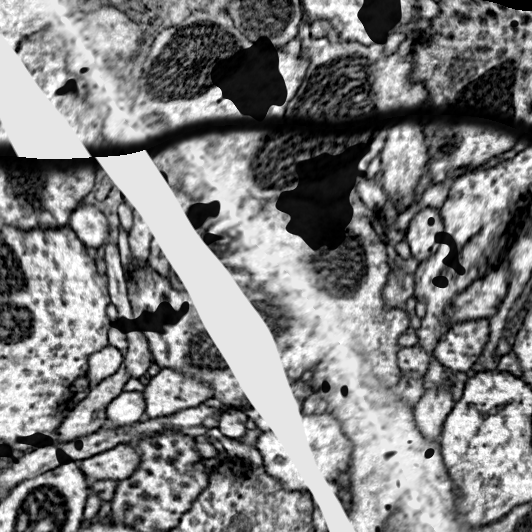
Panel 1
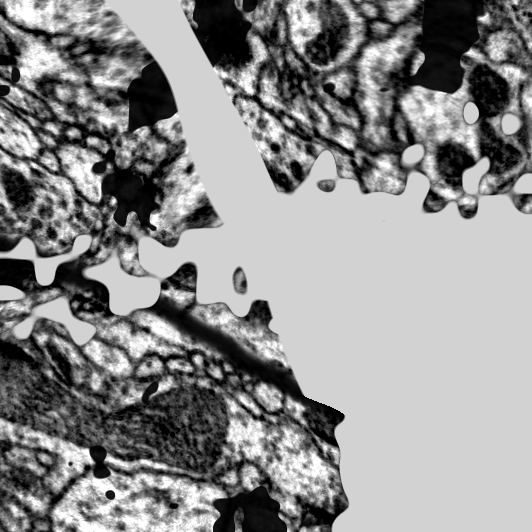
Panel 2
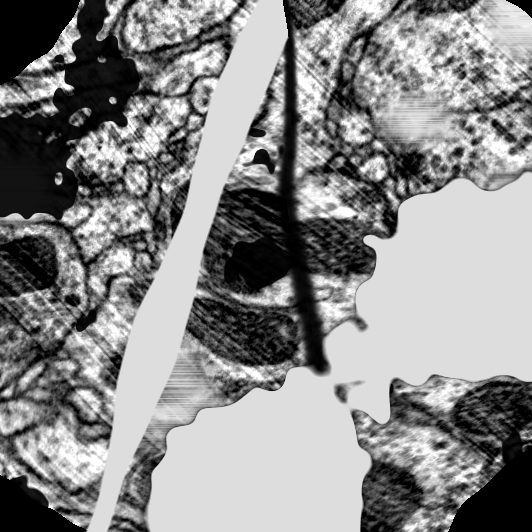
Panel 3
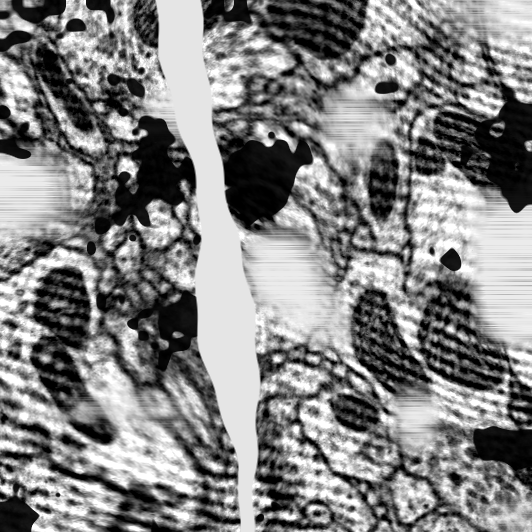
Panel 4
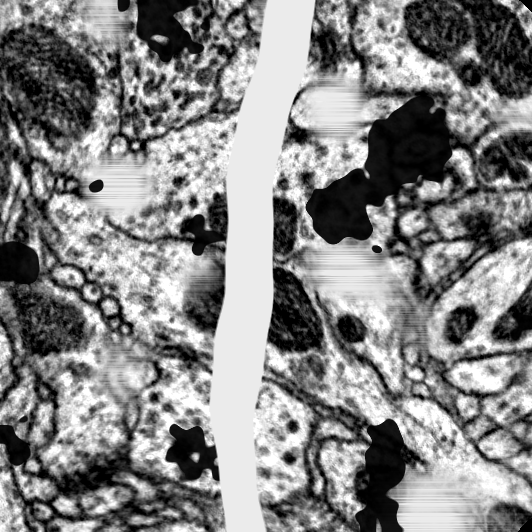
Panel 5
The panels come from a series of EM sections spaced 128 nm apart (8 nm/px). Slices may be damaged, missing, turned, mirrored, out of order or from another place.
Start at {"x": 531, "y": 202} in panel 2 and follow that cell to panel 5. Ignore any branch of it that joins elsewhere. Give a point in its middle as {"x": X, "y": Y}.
{"x": 466, "y": 404}

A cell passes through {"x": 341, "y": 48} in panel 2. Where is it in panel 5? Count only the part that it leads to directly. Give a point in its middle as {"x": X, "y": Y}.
{"x": 514, "y": 155}

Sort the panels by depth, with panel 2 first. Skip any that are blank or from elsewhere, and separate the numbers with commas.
2, 5, 3, 1, 4

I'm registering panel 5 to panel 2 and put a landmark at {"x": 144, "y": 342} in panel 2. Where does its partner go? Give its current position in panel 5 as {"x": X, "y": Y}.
{"x": 92, "y": 256}

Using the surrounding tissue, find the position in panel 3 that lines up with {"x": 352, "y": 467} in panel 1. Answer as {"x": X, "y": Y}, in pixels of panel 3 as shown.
{"x": 332, "y": 67}

